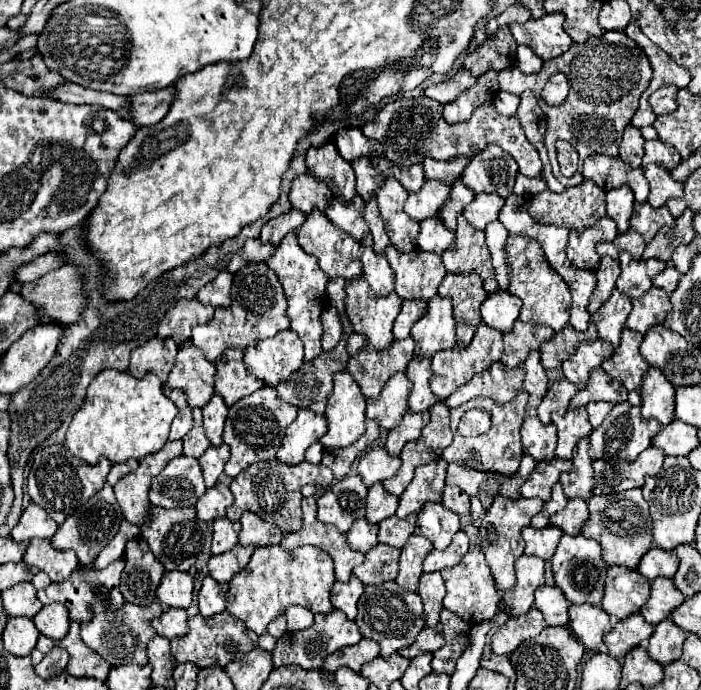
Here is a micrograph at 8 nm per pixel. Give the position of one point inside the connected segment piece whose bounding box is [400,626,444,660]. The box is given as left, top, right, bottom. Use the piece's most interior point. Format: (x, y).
(430, 639)

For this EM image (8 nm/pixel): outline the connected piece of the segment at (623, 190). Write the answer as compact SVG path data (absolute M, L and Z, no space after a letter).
M628 186L614 188L606 194L606 206L608 206L608 216L618 224L618 234L626 232L630 228L628 220L634 210L634 194Z

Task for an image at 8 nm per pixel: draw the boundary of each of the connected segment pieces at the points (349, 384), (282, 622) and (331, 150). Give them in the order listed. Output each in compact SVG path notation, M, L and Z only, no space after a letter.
M346 372L334 374L334 392L326 404L328 432L320 438L324 448L344 448L364 434L366 398Z
M278 616L274 622L270 622L268 632L270 632L276 640L278 640L278 638L282 638L282 636L284 636L284 632L286 632L286 618L284 618L284 616Z
M332 142L320 148L310 148L306 156L306 166L320 182L326 182L334 196L342 198L342 202L350 202L350 198L356 196L354 170L350 162L338 154Z

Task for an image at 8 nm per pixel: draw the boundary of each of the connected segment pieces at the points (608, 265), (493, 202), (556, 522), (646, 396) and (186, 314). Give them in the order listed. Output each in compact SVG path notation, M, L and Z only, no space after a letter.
M602 258L600 266L596 270L598 284L596 284L596 290L592 292L592 298L588 302L590 314L596 312L602 306L602 302L606 302L610 298L612 290L616 288L616 278L618 276L620 276L620 262L614 260L614 258Z
M476 194L472 204L466 206L464 218L470 222L470 226L478 230L486 230L486 226L494 220L498 220L498 212L504 206L504 200L498 198L498 194Z
M570 498L566 508L554 514L554 518L550 518L550 524L564 530L564 534L578 536L586 518L588 518L588 504L582 498Z
M650 368L644 376L640 390L642 396L642 416L646 420L654 418L662 426L674 420L674 386L662 376L658 368Z
M196 298L192 300L178 300L174 308L168 310L164 320L158 326L158 336L160 338L174 338L176 344L180 346L182 342L190 340L190 332L196 324L210 322L214 314L212 306L200 304Z

